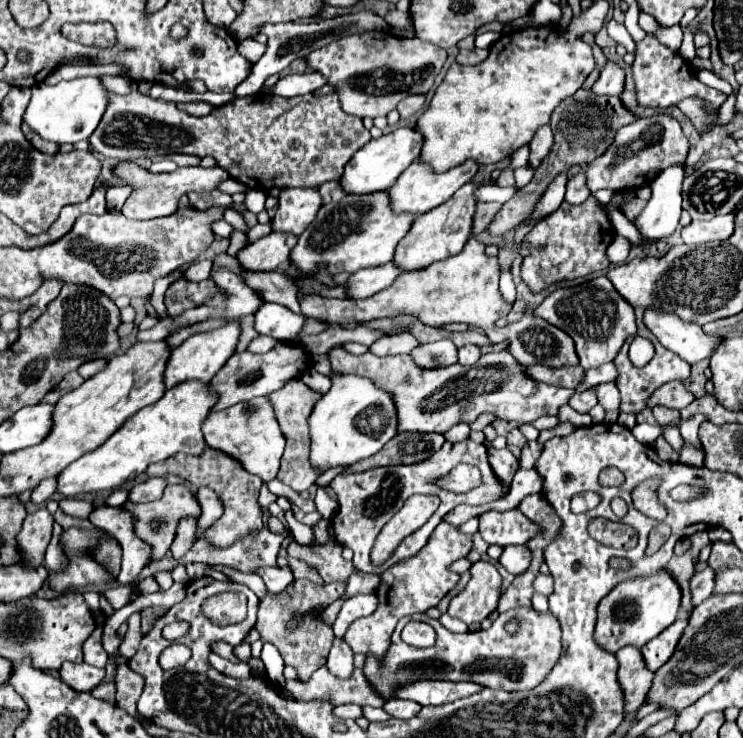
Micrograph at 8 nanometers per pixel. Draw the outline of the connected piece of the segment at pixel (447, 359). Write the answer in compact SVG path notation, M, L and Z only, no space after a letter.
M450 340L430 342L414 348L412 358L422 368L440 368L440 366L452 366L458 362L456 358L456 346Z

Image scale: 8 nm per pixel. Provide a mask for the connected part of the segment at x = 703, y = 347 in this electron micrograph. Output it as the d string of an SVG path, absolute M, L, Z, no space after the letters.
M646 308L644 324L666 350L678 354L688 364L710 356L712 346L718 340L716 336L706 336L698 324L684 322L680 316L658 308Z

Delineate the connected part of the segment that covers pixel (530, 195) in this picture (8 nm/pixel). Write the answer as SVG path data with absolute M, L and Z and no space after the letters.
M580 88L574 96L562 100L550 120L550 126L554 132L554 144L550 148L550 156L546 156L542 160L532 182L528 186L524 186L522 190L518 190L516 196L502 206L502 210L498 212L498 216L494 218L494 222L488 228L490 234L494 234L494 236L504 234L510 228L518 226L522 222L522 216L526 216L526 212L530 212L530 208L534 208L534 200L538 200L538 196L542 196L542 192L546 192L546 184L550 184L550 180L554 180L554 176L558 176L558 172L566 172L576 164L578 166L590 164L594 158L602 156L602 152L606 152L606 148L614 142L618 128L634 122L636 118L638 116L634 116L630 110L626 110L624 102L618 96L598 96L590 90Z

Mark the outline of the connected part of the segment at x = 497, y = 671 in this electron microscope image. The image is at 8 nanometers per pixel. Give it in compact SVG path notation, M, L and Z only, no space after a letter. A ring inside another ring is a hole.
M520 606L502 612L488 630L464 632L464 634L446 630L438 620L426 614L412 614L400 620L400 624L392 634L392 644L380 662L376 662L372 656L366 658L364 674L386 700L394 696L394 688L414 680L452 680L452 682L470 680L470 682L478 682L480 686L500 688L506 692L530 690L538 686L558 662L562 654L560 638L562 636L560 636L558 618L550 610L538 612L532 606ZM513 619L520 622L520 632L508 634L504 630L504 624ZM408 620L420 620L436 628L436 644L430 648L416 648L402 642L400 632Z

